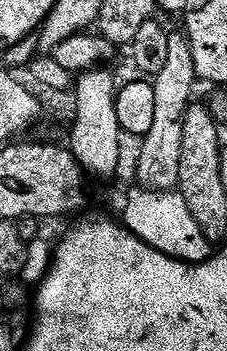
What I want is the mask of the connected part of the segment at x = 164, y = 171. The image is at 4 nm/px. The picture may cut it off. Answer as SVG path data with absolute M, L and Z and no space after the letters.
M177 31L171 33L169 39L169 51L165 54L165 67L161 67L159 73L153 77L153 95L155 96L155 117L153 127L149 135L142 138L139 149L139 166L136 167L135 173L139 176L138 184L145 189L152 189L158 193L169 193L179 188L179 172L181 171L181 139L185 135L185 115L187 109L193 103L191 97L195 93L197 78L195 68L193 67L193 55L187 42L186 36Z

